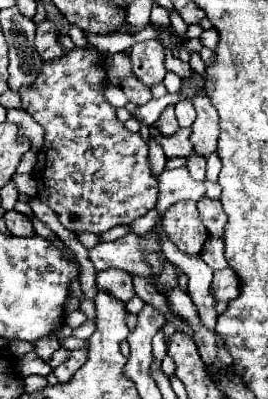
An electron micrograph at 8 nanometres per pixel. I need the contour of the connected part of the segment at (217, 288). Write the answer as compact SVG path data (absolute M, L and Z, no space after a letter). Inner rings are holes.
M226 267L222 271L214 271L214 281L212 281L212 295L216 301L232 301L238 297L240 285L238 285L238 275L234 275L234 269Z

